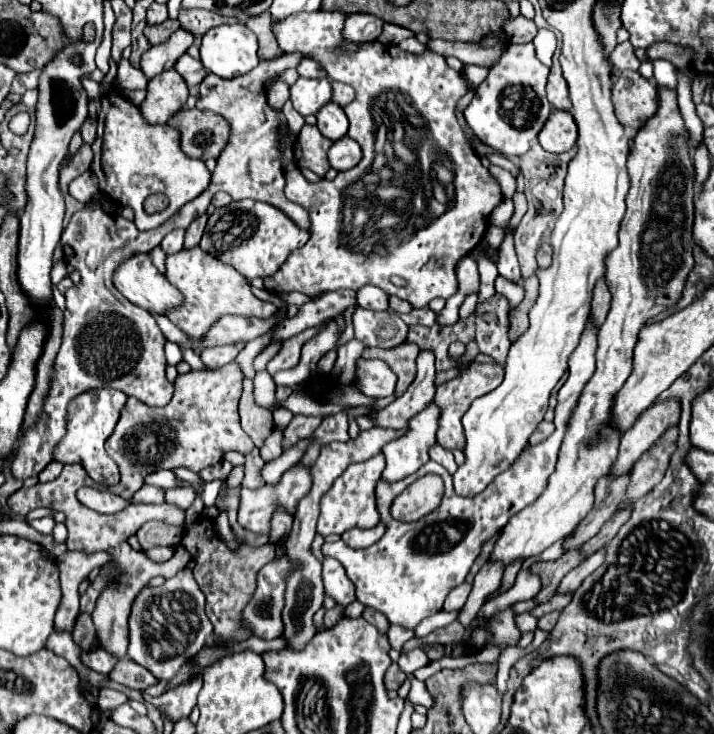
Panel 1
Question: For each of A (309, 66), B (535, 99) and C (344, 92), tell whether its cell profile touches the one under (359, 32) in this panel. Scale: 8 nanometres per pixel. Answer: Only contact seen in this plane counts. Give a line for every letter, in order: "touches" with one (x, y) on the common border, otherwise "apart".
A: apart
B: apart
C: apart

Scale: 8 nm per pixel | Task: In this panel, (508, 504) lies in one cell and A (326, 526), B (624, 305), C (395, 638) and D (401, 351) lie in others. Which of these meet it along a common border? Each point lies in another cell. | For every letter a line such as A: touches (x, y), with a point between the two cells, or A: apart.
A: touches (376, 500)
B: touches (564, 434)
C: touches (402, 626)
D: apart

